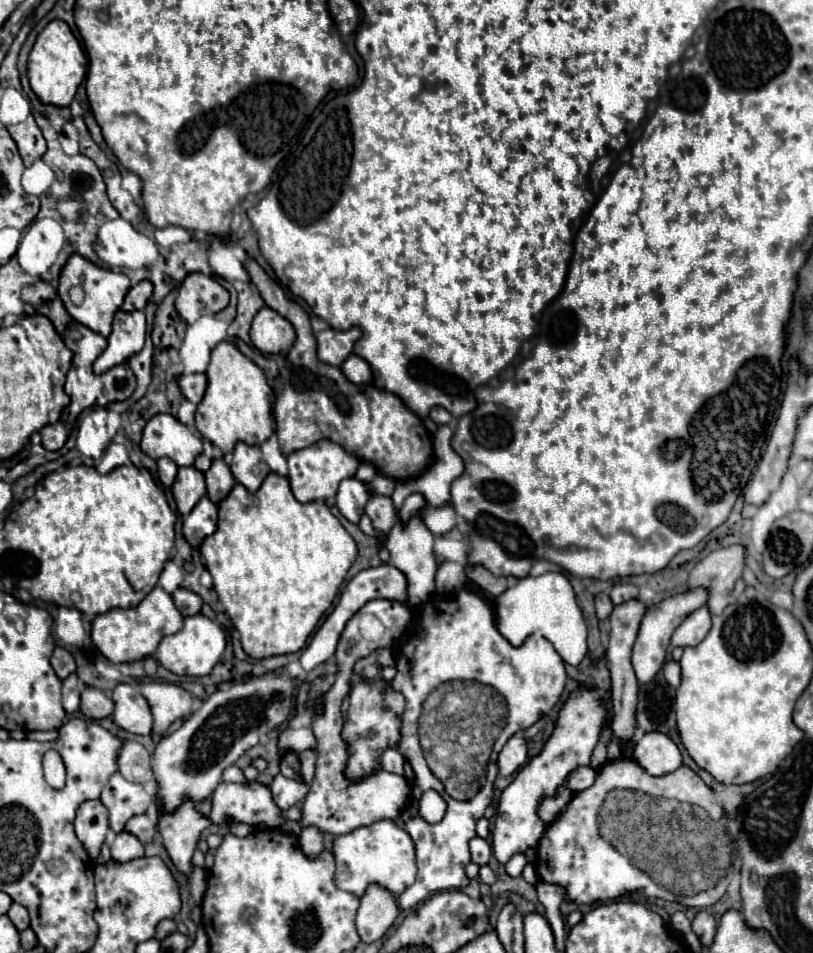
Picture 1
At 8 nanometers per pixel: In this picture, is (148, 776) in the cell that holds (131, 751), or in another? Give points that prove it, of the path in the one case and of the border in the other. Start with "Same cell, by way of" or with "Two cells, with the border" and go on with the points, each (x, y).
Same cell, by way of (148, 773)

